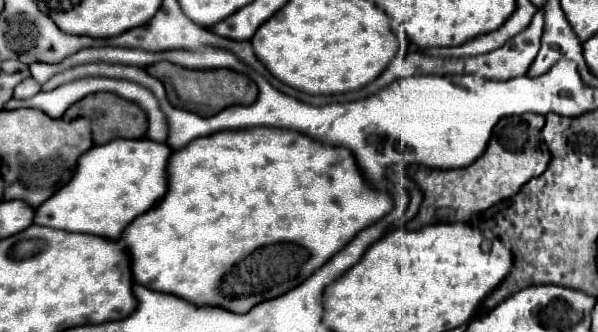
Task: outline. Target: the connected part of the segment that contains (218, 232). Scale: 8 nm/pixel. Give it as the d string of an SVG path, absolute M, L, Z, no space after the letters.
M253 127L245 131L219 131L215 135L199 137L191 141L185 149L173 151L167 163L167 193L157 201L155 207L151 207L147 213L139 215L127 229L121 233L119 241L125 245L131 267L133 267L133 281L149 287L153 291L171 293L177 295L197 307L219 307L229 309L231 313L247 313L255 305L275 299L297 285L301 285L311 273L315 273L323 263L327 263L337 251L341 251L361 229L373 225L377 219L387 215L393 209L393 199L389 193L381 193L371 189L365 179L361 177L361 171L355 163L355 157L347 149L329 147L323 143L317 143L311 137L305 137L297 131L285 131L285 129L269 129L269 127Z

